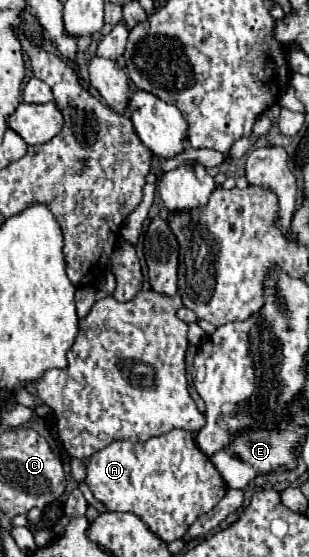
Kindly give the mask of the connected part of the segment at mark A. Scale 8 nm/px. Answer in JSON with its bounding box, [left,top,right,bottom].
[85,429,227,541]

